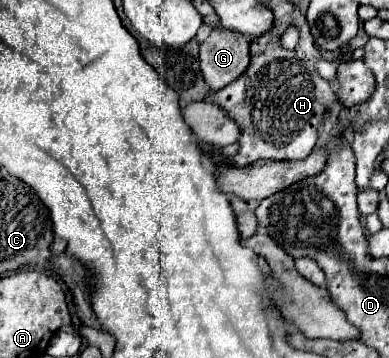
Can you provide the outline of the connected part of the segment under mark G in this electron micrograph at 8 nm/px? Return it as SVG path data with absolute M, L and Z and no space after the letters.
M215 28L199 48L199 64L211 90L221 90L249 66L249 40L243 34Z

